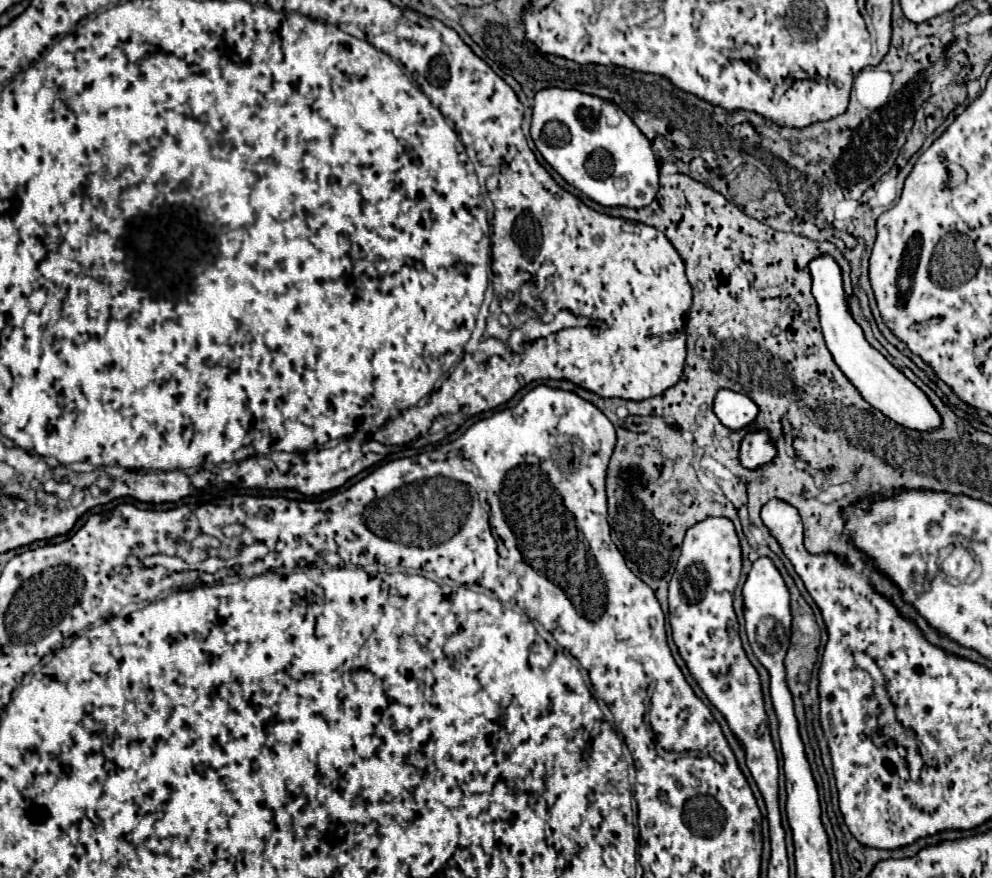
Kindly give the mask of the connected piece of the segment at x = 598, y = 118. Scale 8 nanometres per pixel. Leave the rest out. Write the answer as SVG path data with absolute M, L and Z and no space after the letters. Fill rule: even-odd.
M542 89L534 97L534 113L532 113L532 127L530 135L538 149L538 153L558 171L558 175L576 187L578 191L586 193L592 201L604 205L604 207L630 207L640 209L654 201L658 193L658 159L648 143L644 139L642 131L632 123L632 119L622 111L622 125L610 127L604 113L602 113L604 101L574 89ZM598 149L598 157L588 157L592 151Z

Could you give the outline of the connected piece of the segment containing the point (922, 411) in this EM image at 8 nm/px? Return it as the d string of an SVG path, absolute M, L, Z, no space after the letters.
M822 255L814 261L810 261L810 275L812 275L812 293L814 293L818 309L820 309L820 323L822 323L822 333L824 333L826 345L828 345L836 365L848 377L848 381L858 389L858 393L874 409L882 411L886 417L890 417L898 425L916 429L916 431L938 429L942 419L936 413L936 409L932 407L930 399L864 339L864 333L862 333L860 325L852 319L848 303L844 299L838 263L830 255Z

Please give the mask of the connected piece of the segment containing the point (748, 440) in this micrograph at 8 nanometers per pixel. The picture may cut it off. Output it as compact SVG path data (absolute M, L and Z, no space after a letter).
M750 431L746 433L742 447L740 447L740 461L748 469L756 469L764 463L770 463L776 455L776 449L764 431Z

